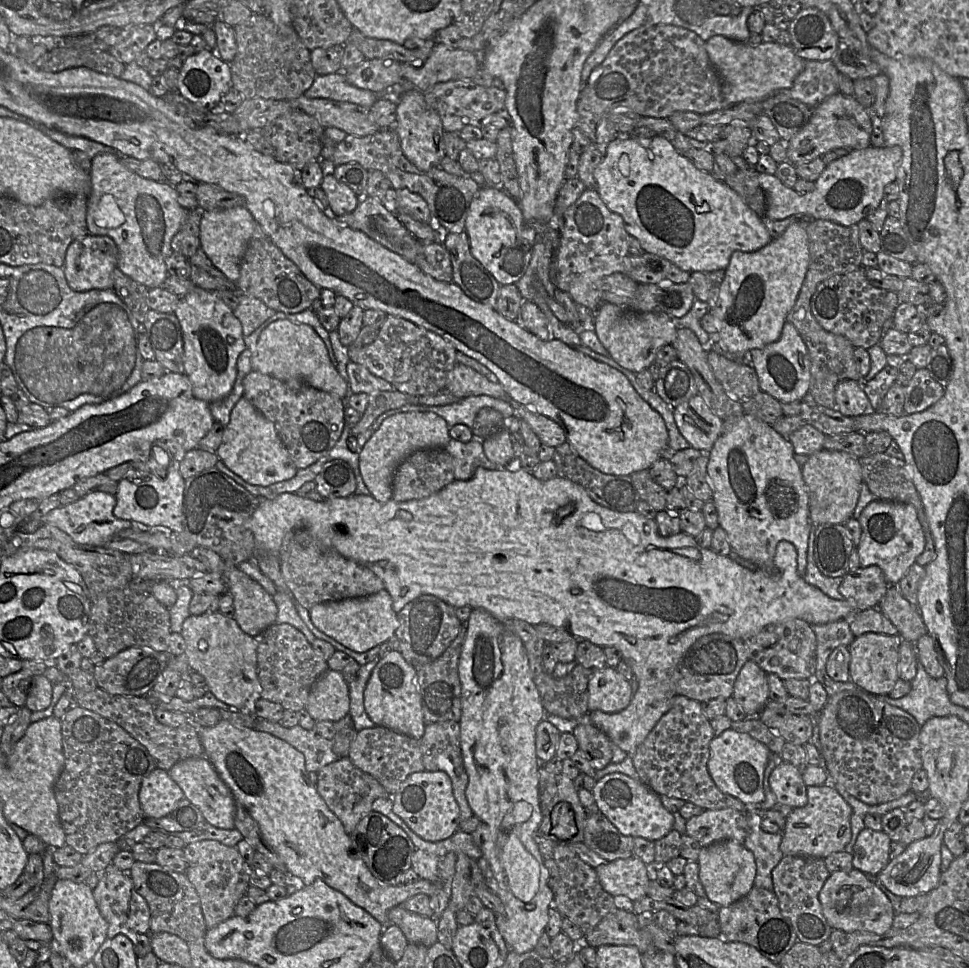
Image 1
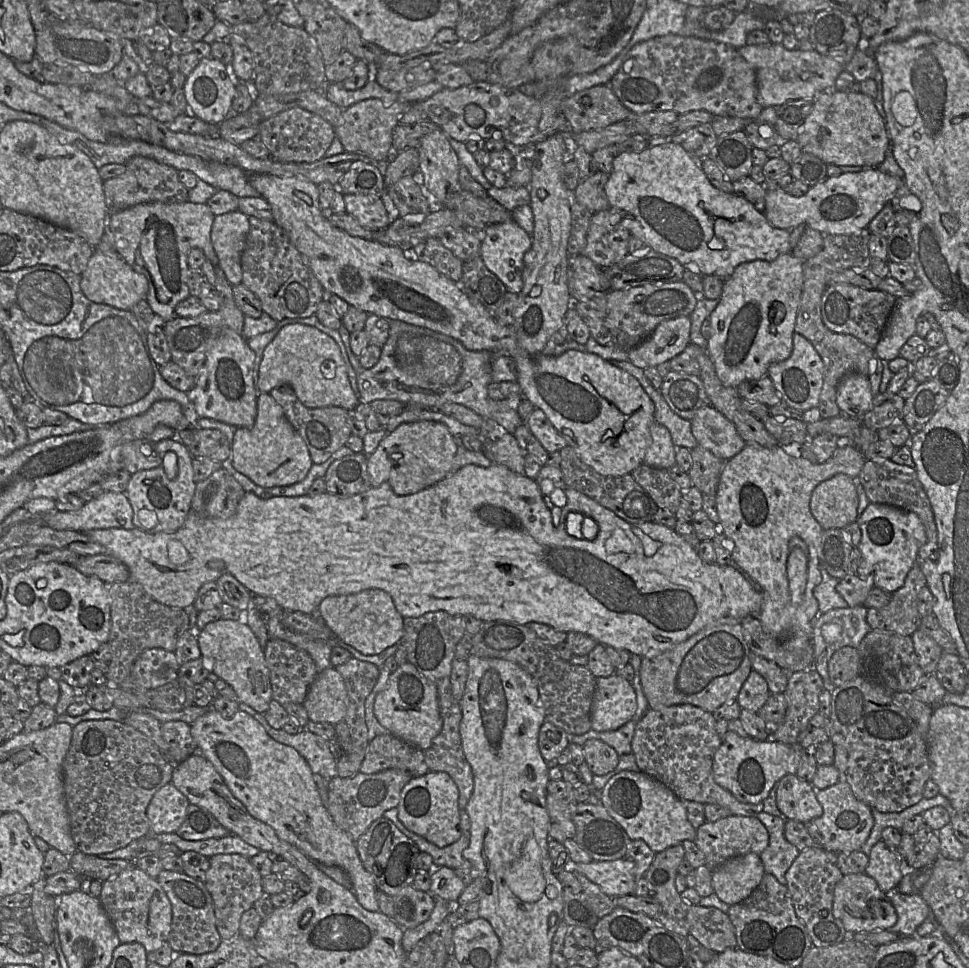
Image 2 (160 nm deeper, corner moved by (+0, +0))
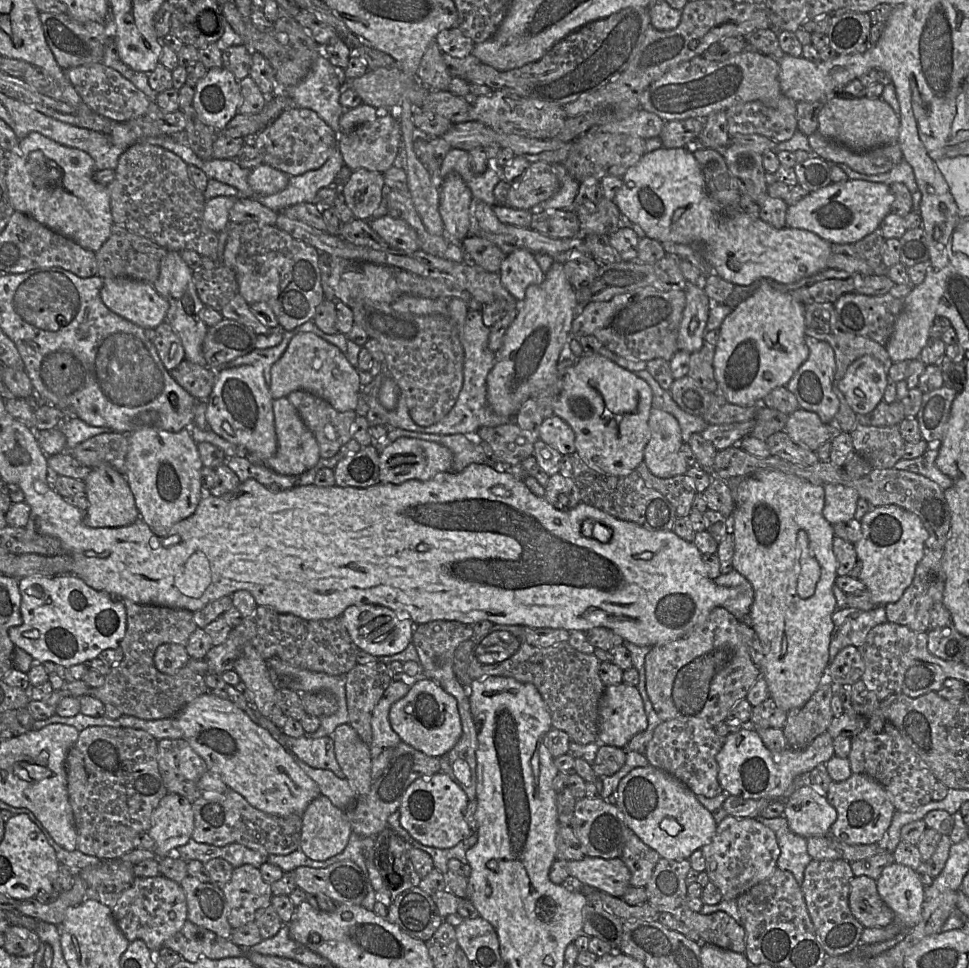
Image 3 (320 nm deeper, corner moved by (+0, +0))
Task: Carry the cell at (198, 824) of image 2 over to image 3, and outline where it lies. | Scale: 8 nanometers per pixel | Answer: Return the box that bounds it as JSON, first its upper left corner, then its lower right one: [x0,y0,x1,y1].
[192,789,302,855]

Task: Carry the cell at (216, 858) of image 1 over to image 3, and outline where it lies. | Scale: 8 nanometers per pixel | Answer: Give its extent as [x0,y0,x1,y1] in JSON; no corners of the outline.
[221,864,273,929]

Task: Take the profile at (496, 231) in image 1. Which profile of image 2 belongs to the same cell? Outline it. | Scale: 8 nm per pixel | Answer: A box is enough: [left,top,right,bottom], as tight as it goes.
[480,220,531,294]

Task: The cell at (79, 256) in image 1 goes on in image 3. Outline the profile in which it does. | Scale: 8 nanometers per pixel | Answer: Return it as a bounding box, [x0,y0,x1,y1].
[100,278,169,329]

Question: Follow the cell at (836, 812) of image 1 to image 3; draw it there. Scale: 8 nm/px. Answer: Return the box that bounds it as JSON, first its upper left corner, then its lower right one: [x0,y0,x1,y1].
[825,773,896,845]

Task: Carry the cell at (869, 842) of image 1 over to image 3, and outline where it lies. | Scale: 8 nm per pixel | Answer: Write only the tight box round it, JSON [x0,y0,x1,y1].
[860,862,925,944]

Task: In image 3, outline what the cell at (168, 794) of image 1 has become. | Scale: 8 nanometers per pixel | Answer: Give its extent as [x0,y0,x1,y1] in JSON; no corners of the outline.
[148,793,194,859]

